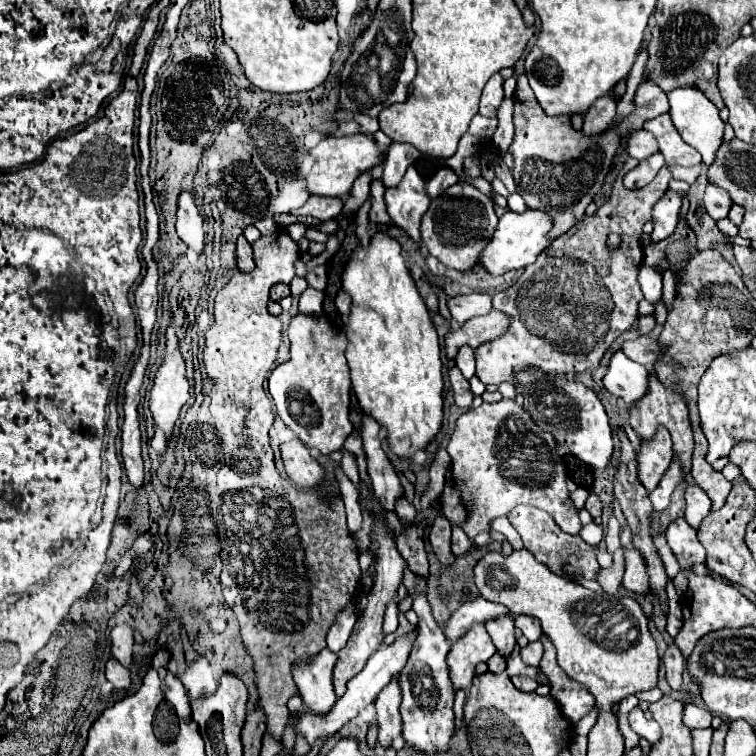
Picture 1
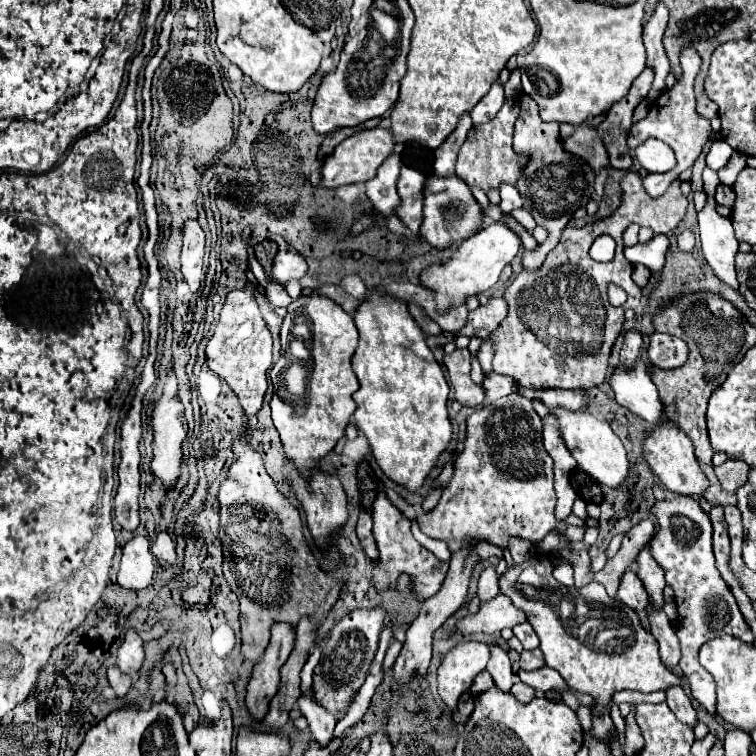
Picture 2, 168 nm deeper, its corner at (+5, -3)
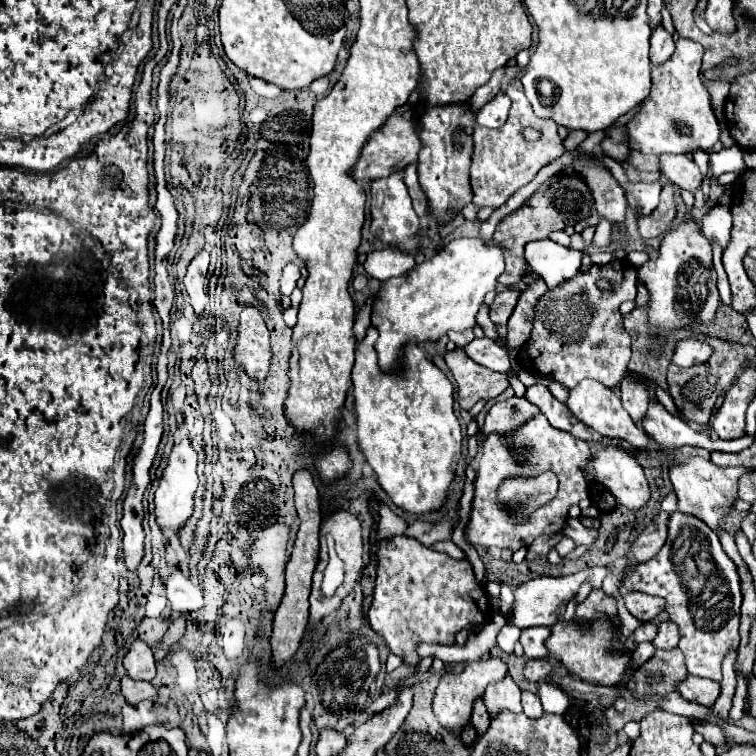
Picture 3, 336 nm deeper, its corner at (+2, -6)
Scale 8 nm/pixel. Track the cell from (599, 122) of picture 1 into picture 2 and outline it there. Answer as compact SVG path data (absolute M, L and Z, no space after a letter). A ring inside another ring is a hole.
M587 125L577 127L577 131L563 141L563 149L573 153L573 155L579 155L595 171L599 171L603 167L609 167L605 147L601 145L601 139L597 137L597 131L593 127L587 127Z

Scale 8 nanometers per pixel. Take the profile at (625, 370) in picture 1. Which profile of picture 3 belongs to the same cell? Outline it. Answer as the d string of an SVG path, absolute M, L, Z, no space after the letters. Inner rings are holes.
M652 398L650 404L648 404L648 414L642 420L642 428L660 446L670 448L670 450L682 448L684 444L700 446L700 448L704 448L704 444L706 444L706 436L704 434L696 434L678 416L670 414L656 398Z

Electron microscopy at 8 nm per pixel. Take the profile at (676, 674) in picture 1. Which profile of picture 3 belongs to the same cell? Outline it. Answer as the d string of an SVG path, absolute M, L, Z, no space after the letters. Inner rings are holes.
M692 722L692 726L694 726L696 732L700 732L700 734L704 736L706 742L712 742L714 746L722 746L722 744L726 744L724 734L722 734L722 730L720 730L718 726L708 724L708 722Z

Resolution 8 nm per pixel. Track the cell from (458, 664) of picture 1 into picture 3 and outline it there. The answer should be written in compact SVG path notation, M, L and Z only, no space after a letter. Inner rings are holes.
M488 656L488 658L480 658L480 660L470 660L470 662L462 662L464 668L460 674L454 672L446 672L440 678L440 684L436 688L436 696L434 696L434 714L440 720L442 726L446 726L448 730L460 732L462 726L466 726L466 722L470 720L470 712L472 712L472 704L478 696L484 694L484 688L492 682L492 680L502 680L508 672L506 664L500 658Z

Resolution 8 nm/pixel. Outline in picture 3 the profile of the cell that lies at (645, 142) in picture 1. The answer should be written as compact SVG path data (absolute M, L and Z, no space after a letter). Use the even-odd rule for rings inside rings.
M660 154L660 174L682 190L696 192L702 184L702 176L692 158L684 154Z

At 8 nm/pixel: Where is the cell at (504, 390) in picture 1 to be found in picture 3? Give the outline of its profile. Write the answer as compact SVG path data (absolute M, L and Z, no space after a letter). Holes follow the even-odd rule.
M582 380L576 388L572 388L566 406L578 420L582 420L590 428L594 428L604 438L628 440L632 446L640 446L640 448L648 442L646 432L642 428L638 428L634 424L634 420L630 420L628 412L624 412L622 404L620 404L620 398L610 388L606 388L604 384L600 384L596 380Z

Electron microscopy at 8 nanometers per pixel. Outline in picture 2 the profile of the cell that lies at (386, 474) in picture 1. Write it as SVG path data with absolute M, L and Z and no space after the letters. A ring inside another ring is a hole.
M379 493L373 503L373 537L375 537L377 549L379 549L379 559L373 563L373 587L377 589L377 593L383 593L391 587L395 589L397 579L403 573L407 573L411 577L409 593L419 597L421 601L433 597L441 589L449 563L439 561L431 551L423 549L415 541L415 537L411 535L411 521L397 507L393 507L383 493Z

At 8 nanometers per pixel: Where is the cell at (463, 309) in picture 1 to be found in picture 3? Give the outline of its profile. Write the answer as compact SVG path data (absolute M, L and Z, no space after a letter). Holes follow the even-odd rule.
M464 330L464 332L448 332L448 338L456 344L456 346L466 346L474 340L474 332L472 330Z

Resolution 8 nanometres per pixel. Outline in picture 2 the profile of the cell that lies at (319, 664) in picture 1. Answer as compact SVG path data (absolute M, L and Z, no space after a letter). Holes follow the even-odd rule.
M311 693L307 697L299 697L299 707L301 707L301 713L307 717L309 721L309 729L311 729L311 735L315 737L315 741L325 747L331 743L333 739L333 729L335 729L335 717L331 713L325 713L325 709L321 709Z

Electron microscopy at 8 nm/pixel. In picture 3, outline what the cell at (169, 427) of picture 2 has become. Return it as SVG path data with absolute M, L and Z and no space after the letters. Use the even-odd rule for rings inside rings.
M178 440L172 446L172 452L168 456L168 464L162 470L162 478L156 490L156 520L160 524L160 528L172 528L174 532L178 532L184 522L190 518L192 514L192 498L198 486L198 476L196 476L196 452L192 448L192 442L186 440Z

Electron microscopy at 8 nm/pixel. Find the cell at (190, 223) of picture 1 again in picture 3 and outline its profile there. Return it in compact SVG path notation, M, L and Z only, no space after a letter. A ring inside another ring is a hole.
M206 246L190 262L188 272L184 276L186 292L190 296L196 314L202 314L208 304L208 264L210 264L210 248Z

